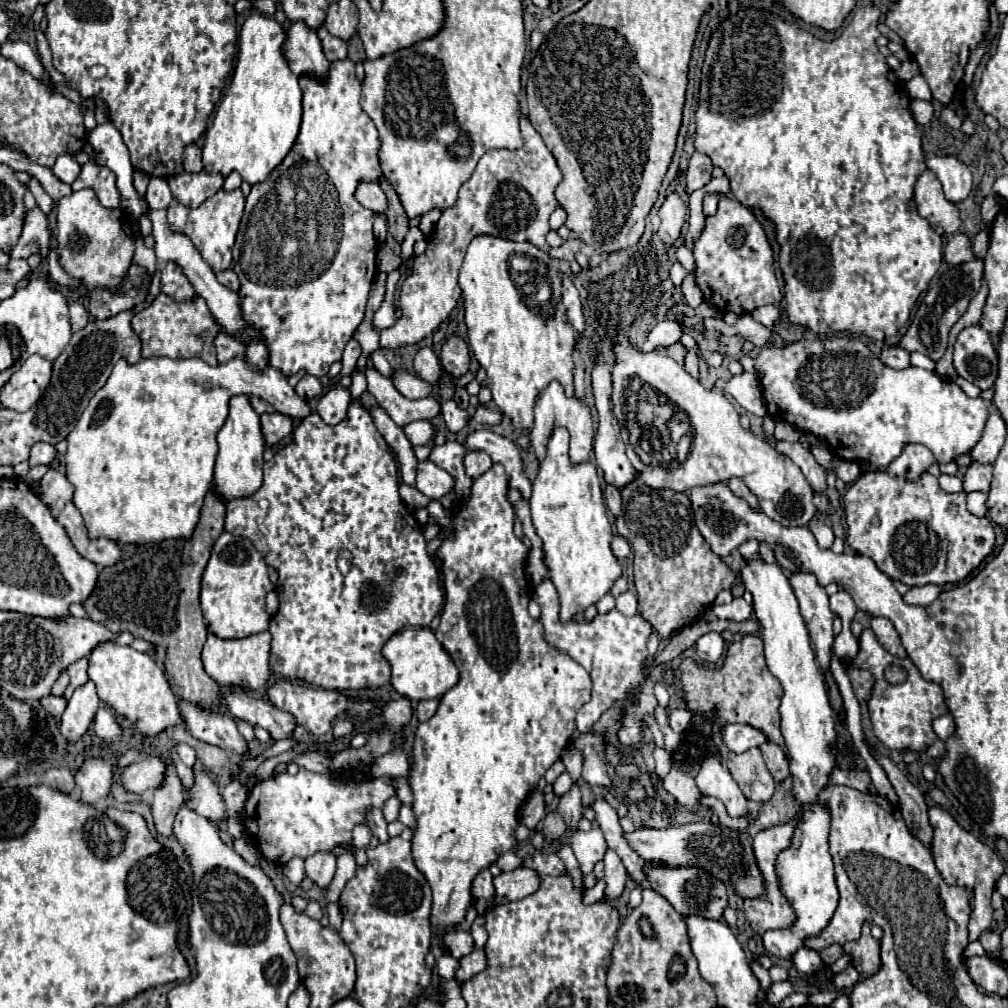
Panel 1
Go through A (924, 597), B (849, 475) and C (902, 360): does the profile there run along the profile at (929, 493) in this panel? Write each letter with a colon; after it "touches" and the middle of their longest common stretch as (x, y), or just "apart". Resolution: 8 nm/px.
A: touches (926, 584)
B: touches (856, 480)
C: apart

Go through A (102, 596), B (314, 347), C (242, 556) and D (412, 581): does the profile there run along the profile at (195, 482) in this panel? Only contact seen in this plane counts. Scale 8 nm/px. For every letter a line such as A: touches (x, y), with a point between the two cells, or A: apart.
A: touches (194, 528)
B: touches (279, 370)
C: apart
D: touches (306, 416)

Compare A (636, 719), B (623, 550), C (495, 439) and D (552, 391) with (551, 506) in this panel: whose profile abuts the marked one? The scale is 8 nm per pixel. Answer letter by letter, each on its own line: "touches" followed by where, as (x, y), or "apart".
A: touches (559, 603)
B: touches (614, 553)
C: touches (531, 493)
D: touches (569, 445)

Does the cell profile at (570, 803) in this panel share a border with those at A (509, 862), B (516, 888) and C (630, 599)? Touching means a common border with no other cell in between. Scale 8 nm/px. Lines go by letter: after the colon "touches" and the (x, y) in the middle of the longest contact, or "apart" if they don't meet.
A: apart
B: apart
C: apart

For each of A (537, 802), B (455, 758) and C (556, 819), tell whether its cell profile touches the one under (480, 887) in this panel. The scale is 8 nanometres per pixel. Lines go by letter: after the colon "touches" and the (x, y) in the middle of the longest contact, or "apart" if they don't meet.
A: apart
B: touches (471, 883)
C: apart

